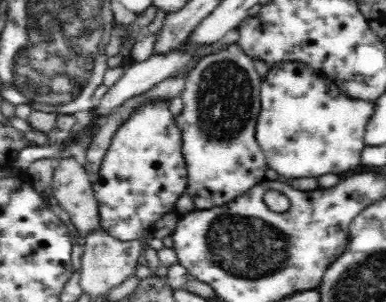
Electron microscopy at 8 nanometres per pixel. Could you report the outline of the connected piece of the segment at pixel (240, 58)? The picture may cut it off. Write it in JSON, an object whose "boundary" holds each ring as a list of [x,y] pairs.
{"boundary":[[[237,42],[205,55],[188,74],[180,94],[183,108],[175,118],[181,131],[181,155],[188,170],[186,191],[194,210],[225,206],[264,182],[268,164],[256,139],[262,80],[253,59],[243,53]]]}

